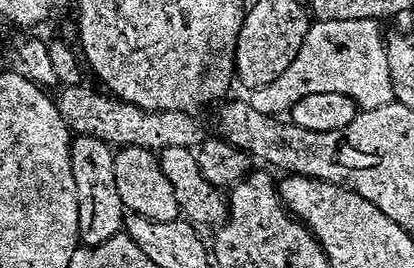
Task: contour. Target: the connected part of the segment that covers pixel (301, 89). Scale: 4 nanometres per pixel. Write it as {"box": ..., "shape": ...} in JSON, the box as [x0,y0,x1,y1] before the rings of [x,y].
{"box":[267,20,394,114],"shape":[[[319,20],[310,23],[303,38],[303,46],[297,51],[297,57],[290,62],[285,73],[271,85],[274,100],[267,104],[268,111],[273,114],[288,113],[300,96],[324,92],[347,94],[361,110],[394,103],[393,83],[385,53],[386,41],[383,36],[381,40],[381,32],[377,28],[380,27],[375,20]]]}

